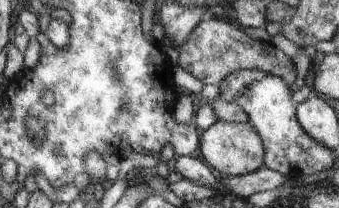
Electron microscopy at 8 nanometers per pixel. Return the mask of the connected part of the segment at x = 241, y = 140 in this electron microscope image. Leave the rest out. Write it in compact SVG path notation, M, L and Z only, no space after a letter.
M219 120L214 123L204 131L203 135L200 135L198 156L222 176L245 176L266 165L266 148L263 146L259 132L250 122L228 123Z

